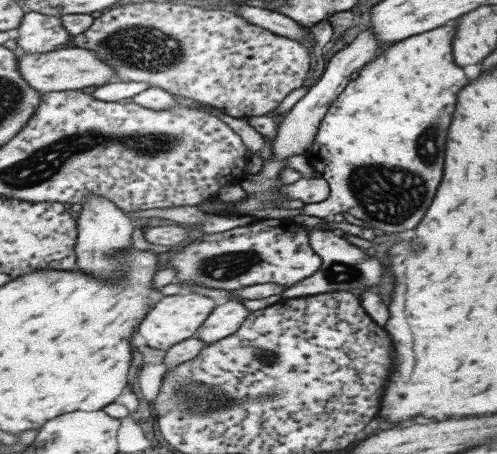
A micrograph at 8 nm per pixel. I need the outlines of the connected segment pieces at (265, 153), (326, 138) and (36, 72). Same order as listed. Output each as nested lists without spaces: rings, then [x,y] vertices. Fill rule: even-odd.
[[[195,104],[195,106],[185,106],[185,108],[219,118],[221,122],[225,122],[225,126],[229,126],[229,128],[231,128],[231,132],[235,132],[235,134],[243,140],[243,146],[245,146],[251,154],[255,154],[255,152],[259,150],[263,160],[271,158],[271,156],[269,156],[271,146],[265,146],[265,144],[263,144],[263,140],[261,140],[259,132],[255,132],[255,130],[247,124],[247,120],[243,120],[243,118],[233,118],[233,116],[229,116],[229,114],[225,114],[225,112],[219,112],[219,110],[215,110],[215,108],[209,108],[209,106],[197,106],[197,104]]]
[[[459,18],[455,22],[437,26],[435,30],[415,34],[387,46],[383,54],[367,62],[357,72],[355,80],[349,80],[345,90],[335,98],[335,102],[331,102],[327,114],[319,124],[315,142],[305,154],[313,172],[329,184],[329,196],[315,206],[305,204],[301,210],[265,210],[265,220],[283,222],[289,216],[293,218],[297,214],[331,218],[335,214],[349,212],[377,234],[397,234],[401,230],[411,230],[413,226],[417,226],[441,180],[445,138],[455,112],[457,92],[469,84],[463,70],[455,66],[451,58],[451,40],[455,36],[457,22]]]
[[[73,46],[49,50],[49,52],[17,52],[17,70],[21,78],[39,94],[63,92],[63,90],[93,90],[113,78],[111,66],[99,60],[91,50],[81,50]]]

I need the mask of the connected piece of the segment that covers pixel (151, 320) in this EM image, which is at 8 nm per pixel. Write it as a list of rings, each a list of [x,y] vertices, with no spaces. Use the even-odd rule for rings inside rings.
[[[201,294],[165,296],[155,306],[149,308],[147,316],[137,326],[137,334],[145,340],[145,346],[167,352],[171,346],[175,346],[187,338],[193,338],[195,330],[199,330],[199,326],[205,322],[205,318],[211,314],[213,308],[217,308],[217,306],[215,306],[215,300],[211,300],[209,296],[201,296]]]

